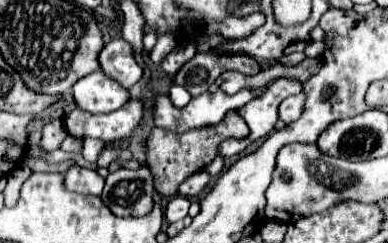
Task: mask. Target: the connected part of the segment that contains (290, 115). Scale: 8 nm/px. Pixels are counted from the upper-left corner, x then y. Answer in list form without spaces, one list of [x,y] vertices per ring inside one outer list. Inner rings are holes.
[[[302,92],[286,98],[286,102],[282,102],[282,106],[280,106],[280,120],[284,124],[290,124],[290,122],[298,120],[302,110],[304,110],[304,102],[306,102],[306,94],[302,94]]]

